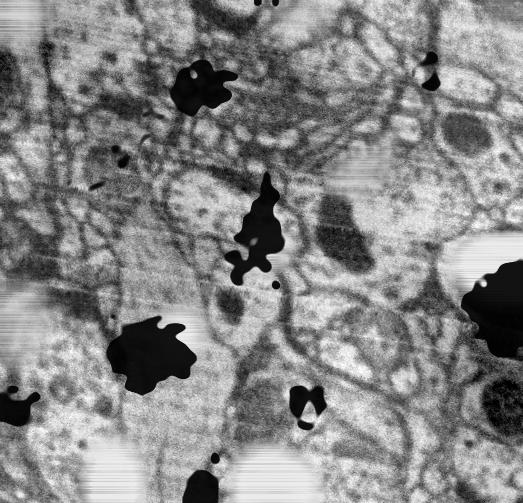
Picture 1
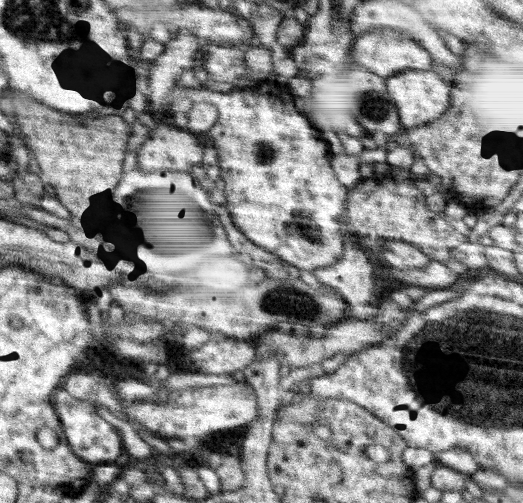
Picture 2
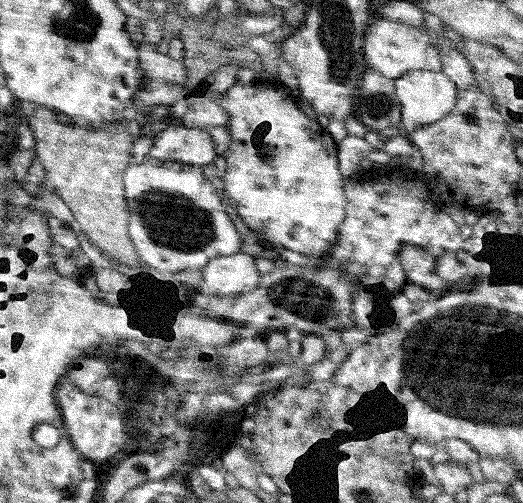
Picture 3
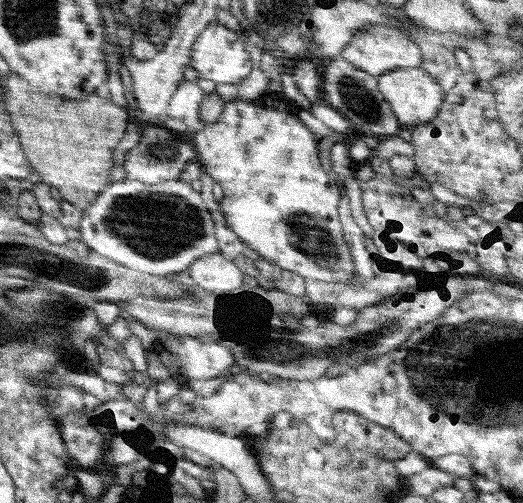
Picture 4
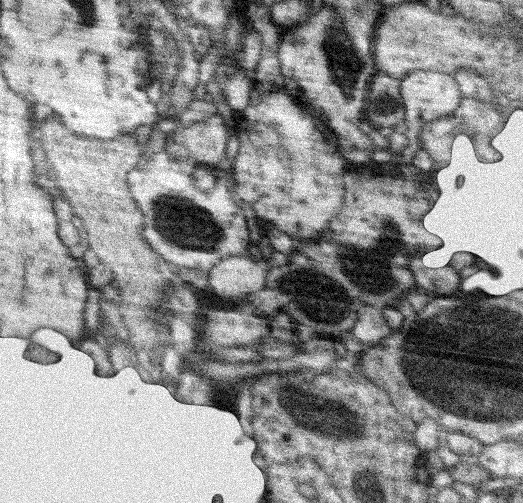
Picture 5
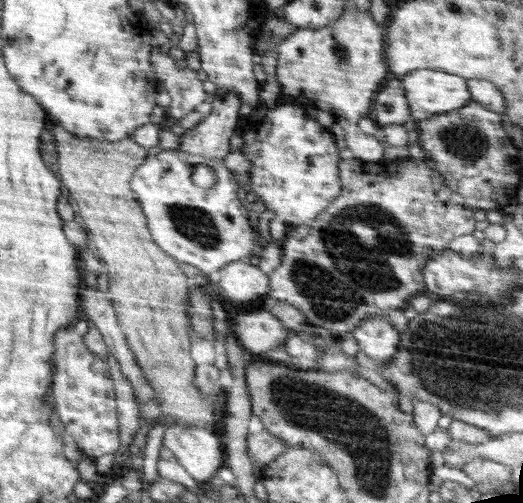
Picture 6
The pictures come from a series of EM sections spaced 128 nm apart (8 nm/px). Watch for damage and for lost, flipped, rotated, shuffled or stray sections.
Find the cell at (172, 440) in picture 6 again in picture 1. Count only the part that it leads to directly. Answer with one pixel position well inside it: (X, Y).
(225, 474)

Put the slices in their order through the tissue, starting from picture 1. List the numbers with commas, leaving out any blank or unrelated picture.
1, 6, 5, 3, 2, 4

